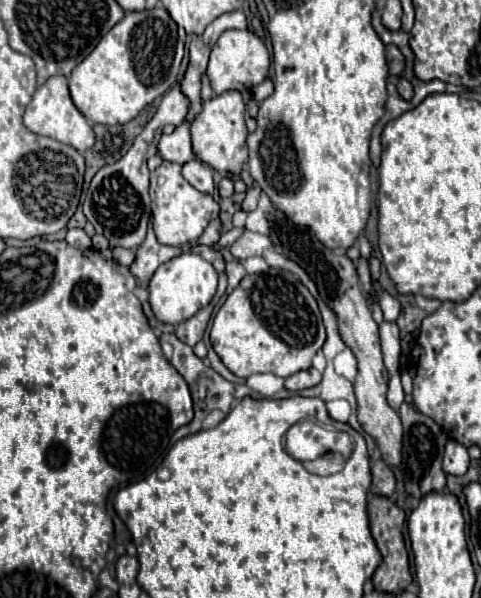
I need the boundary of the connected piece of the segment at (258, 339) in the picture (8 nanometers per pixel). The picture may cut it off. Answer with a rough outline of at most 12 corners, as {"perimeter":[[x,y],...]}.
{"perimeter":[[289,271],[245,275],[211,343],[237,377],[289,377],[325,343]]}

